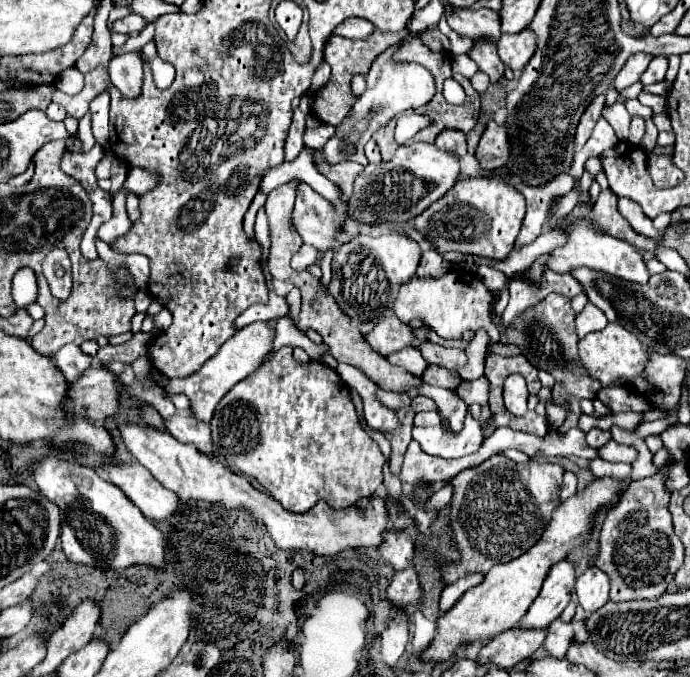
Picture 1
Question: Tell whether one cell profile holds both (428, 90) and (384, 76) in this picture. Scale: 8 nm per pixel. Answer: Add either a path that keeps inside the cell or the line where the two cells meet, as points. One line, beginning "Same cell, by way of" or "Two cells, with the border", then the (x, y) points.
Same cell, by way of (396, 82)

